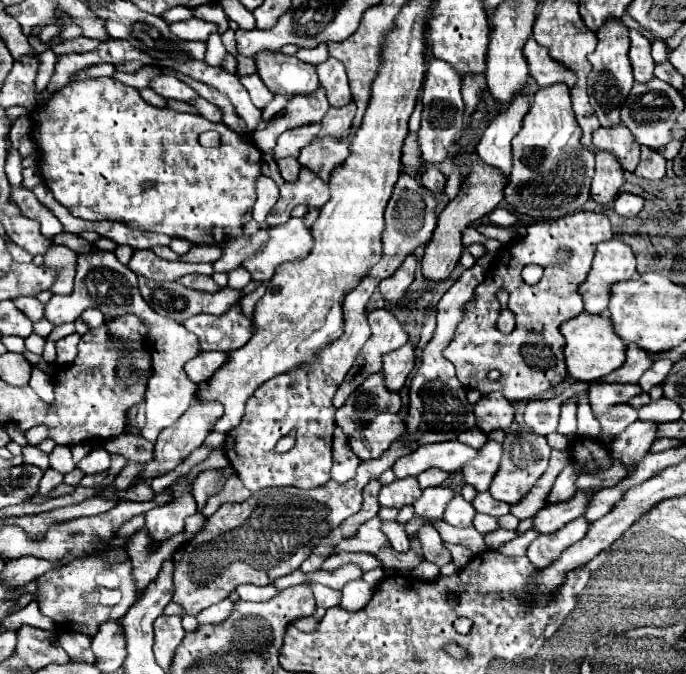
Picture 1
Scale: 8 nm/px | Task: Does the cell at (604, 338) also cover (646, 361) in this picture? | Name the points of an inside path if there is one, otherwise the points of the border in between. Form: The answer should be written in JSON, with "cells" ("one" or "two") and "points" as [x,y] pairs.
{"cells":"two","points":[[603,380],[608,374],[615,372],[618,368],[621,368],[624,365],[624,362],[626,362],[627,343]]}

